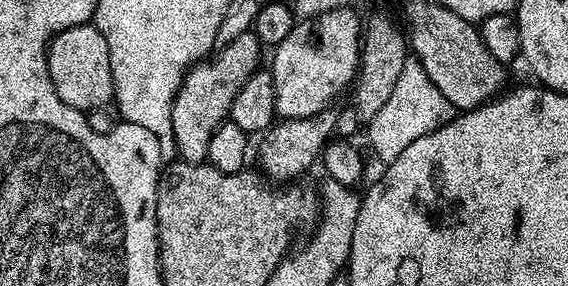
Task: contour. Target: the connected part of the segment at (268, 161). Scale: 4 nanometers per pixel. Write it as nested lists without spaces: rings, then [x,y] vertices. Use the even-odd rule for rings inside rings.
[[[330,105],[324,107],[312,117],[299,117],[298,119],[281,119],[274,122],[268,131],[260,136],[261,144],[256,144],[256,166],[260,168],[266,179],[285,185],[290,181],[297,181],[301,174],[312,163],[316,164],[321,158],[321,152],[334,138],[337,130],[338,108]]]

